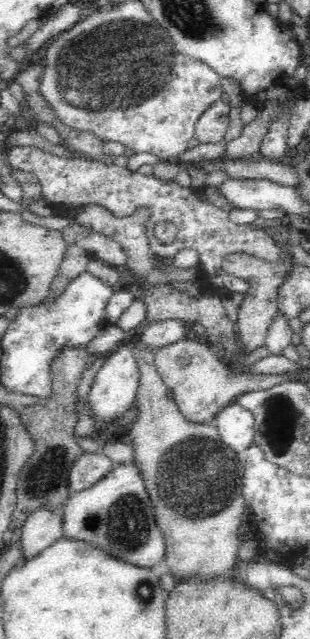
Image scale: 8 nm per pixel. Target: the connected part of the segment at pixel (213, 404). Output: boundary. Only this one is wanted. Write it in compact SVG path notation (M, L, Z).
M189 336L173 345L161 346L155 350L155 369L171 390L172 400L189 422L207 422L214 420L216 413L235 402L237 396L258 390L268 390L276 384L290 379L290 373L277 375L235 374L230 366L218 357L217 349L203 338Z

